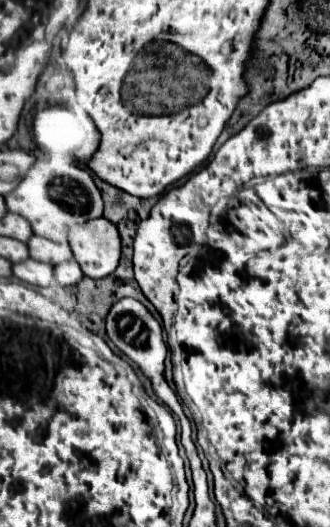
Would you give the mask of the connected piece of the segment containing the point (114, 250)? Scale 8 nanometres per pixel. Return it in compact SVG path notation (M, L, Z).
M96 218L78 224L70 230L68 240L84 276L104 278L116 270L122 254L122 240L118 228L110 220Z

